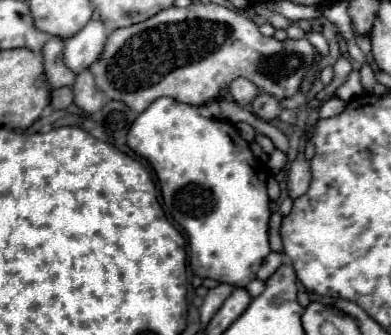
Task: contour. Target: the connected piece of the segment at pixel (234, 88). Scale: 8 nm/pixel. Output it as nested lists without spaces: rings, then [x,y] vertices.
[[[234,79],[230,85],[228,85],[228,93],[232,97],[232,101],[238,105],[238,107],[248,107],[250,101],[260,93],[258,87],[254,87],[248,79]]]

